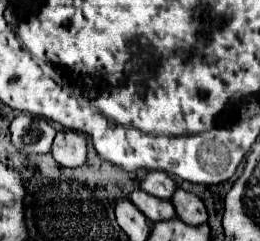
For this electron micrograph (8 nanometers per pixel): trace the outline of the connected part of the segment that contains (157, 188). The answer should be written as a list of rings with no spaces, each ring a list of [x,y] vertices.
[[[149,171],[149,173],[141,179],[139,187],[141,187],[143,191],[155,195],[155,197],[169,199],[169,197],[173,195],[173,191],[175,191],[177,185],[175,185],[175,181],[173,181],[167,173],[161,173],[161,171]]]

